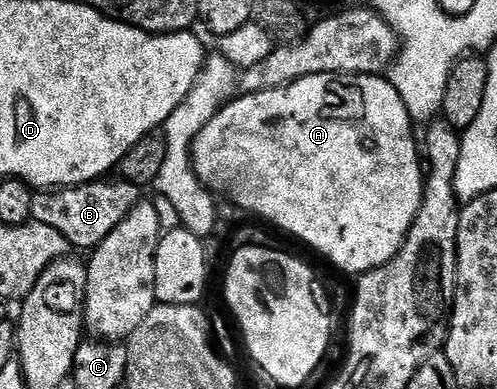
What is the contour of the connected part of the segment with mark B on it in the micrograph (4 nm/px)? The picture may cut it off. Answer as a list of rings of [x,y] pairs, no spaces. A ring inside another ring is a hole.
[[[94,181],[83,183],[79,187],[63,187],[60,189],[45,189],[34,194],[31,213],[32,222],[51,225],[51,229],[56,229],[67,237],[70,248],[86,247],[92,249],[115,229],[135,209],[137,203],[142,202],[142,188],[133,183],[116,181],[117,183],[105,183],[109,181]]]

